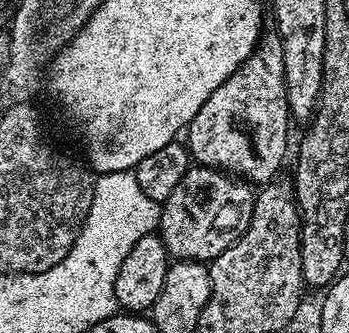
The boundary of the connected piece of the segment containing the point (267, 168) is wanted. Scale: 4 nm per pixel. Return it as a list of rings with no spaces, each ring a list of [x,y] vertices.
[[[266,31],[259,37],[252,55],[196,111],[185,130],[184,141],[191,158],[199,165],[220,169],[247,183],[270,183],[279,176],[278,168],[286,157],[290,125],[282,38],[277,32]]]

